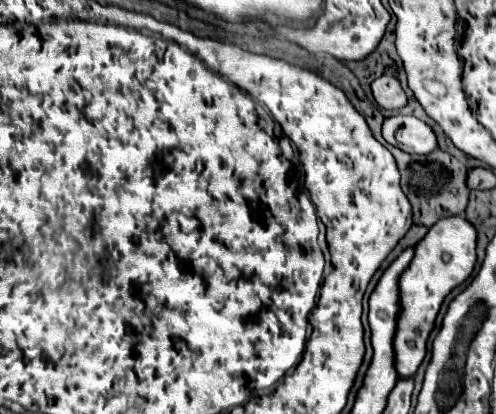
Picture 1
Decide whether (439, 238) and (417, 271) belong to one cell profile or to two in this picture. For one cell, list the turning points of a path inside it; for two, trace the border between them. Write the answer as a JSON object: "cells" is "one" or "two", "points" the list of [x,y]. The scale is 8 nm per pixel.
{"cells":"one","points":[[433,256]]}

